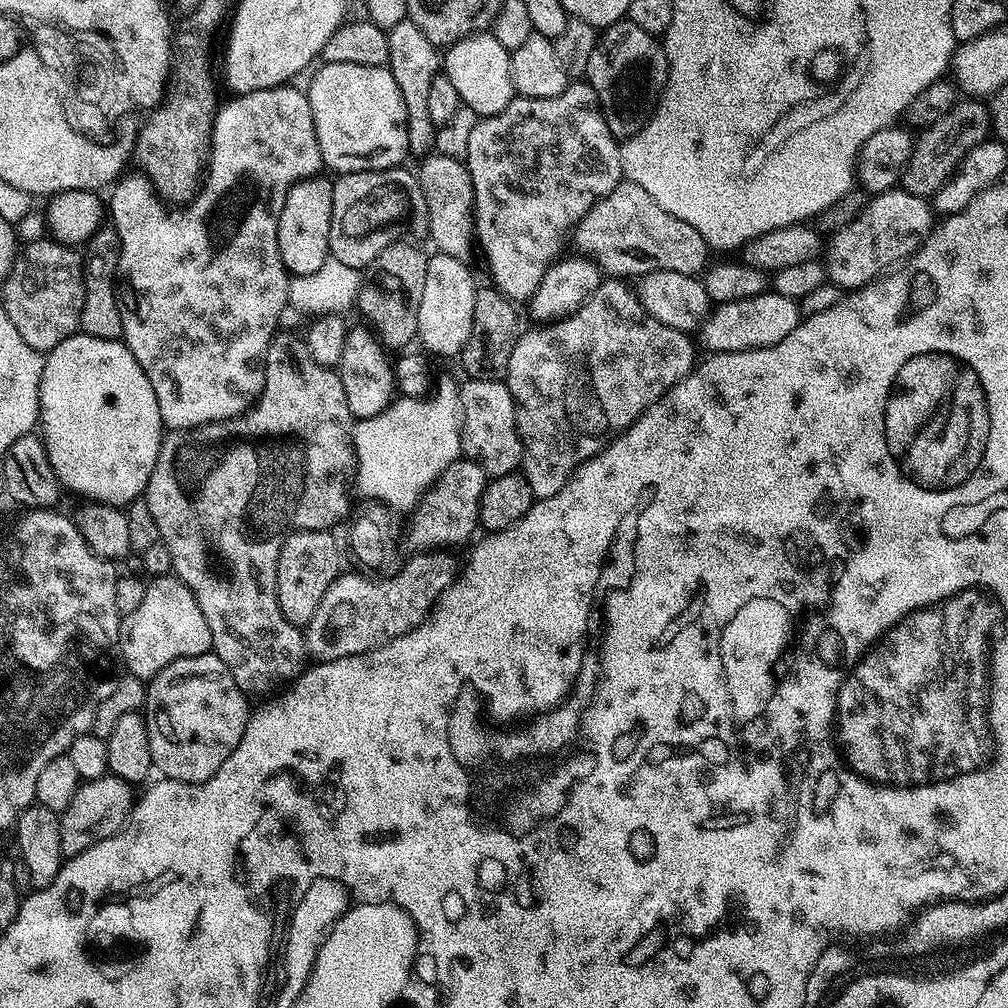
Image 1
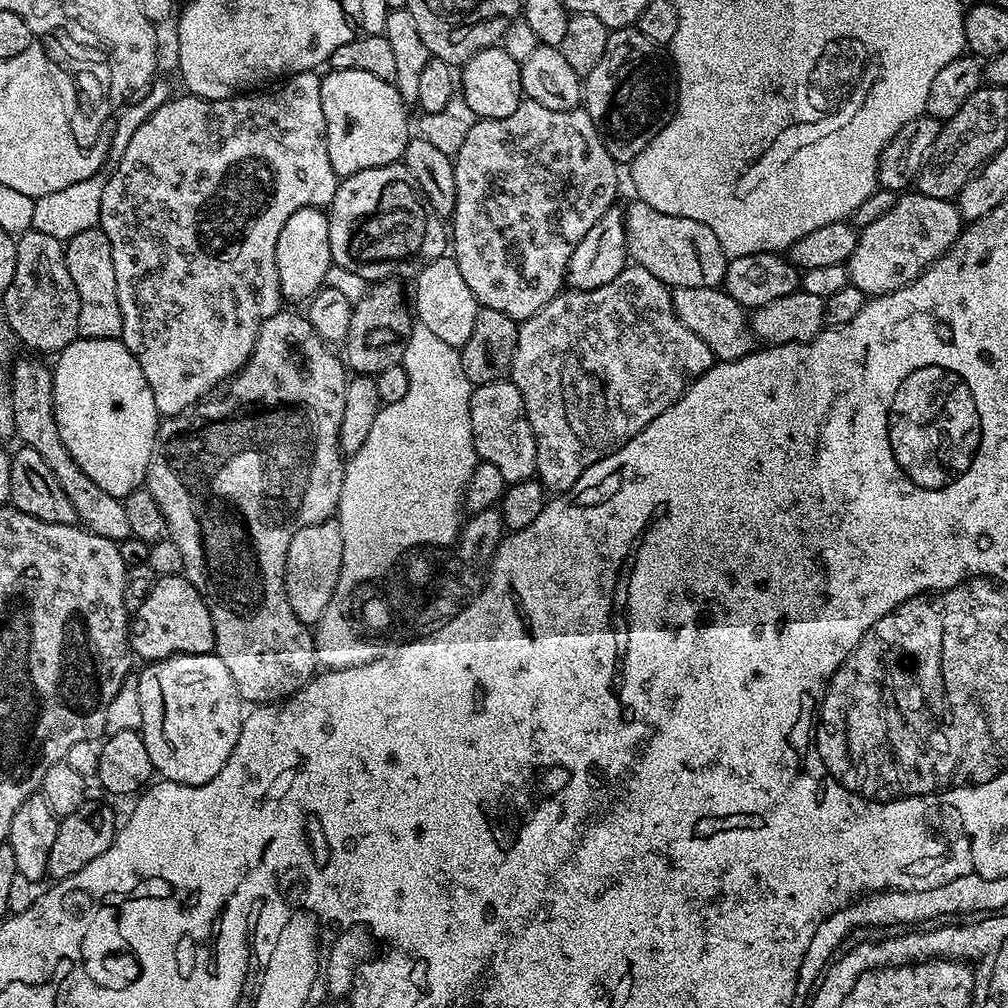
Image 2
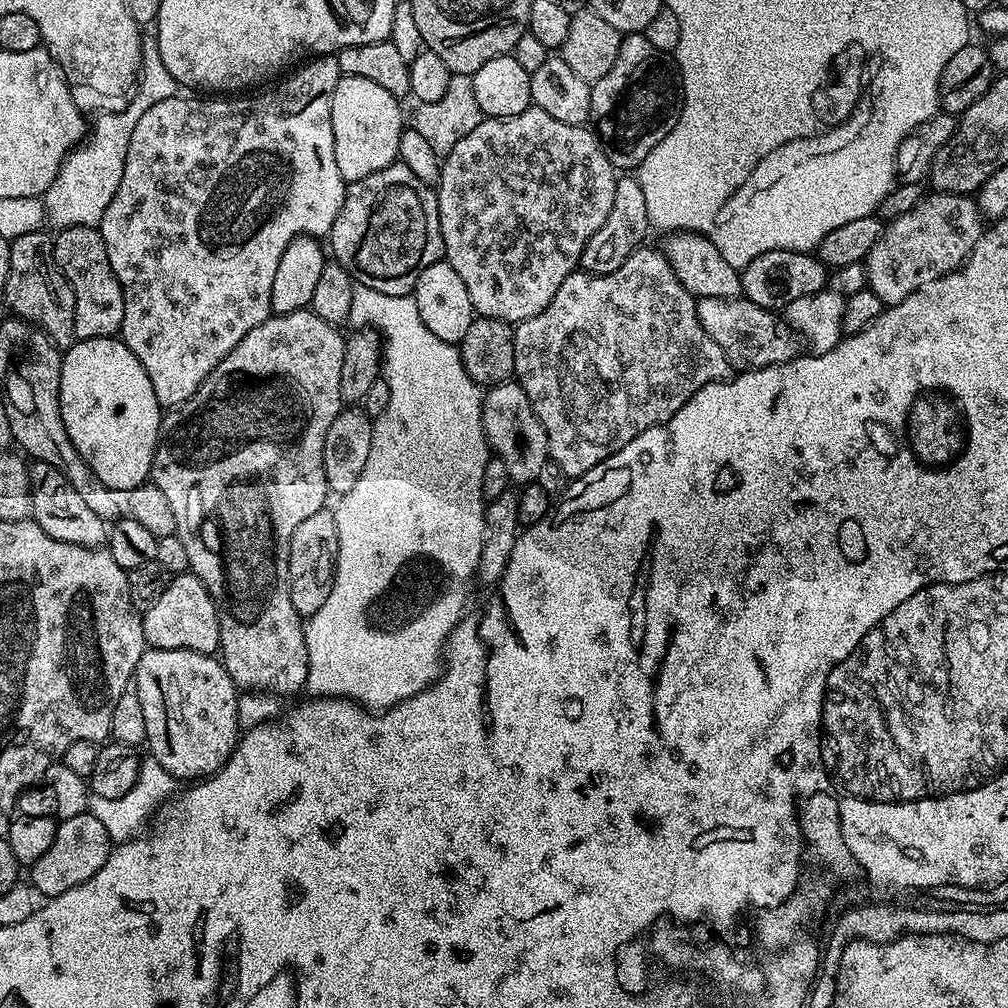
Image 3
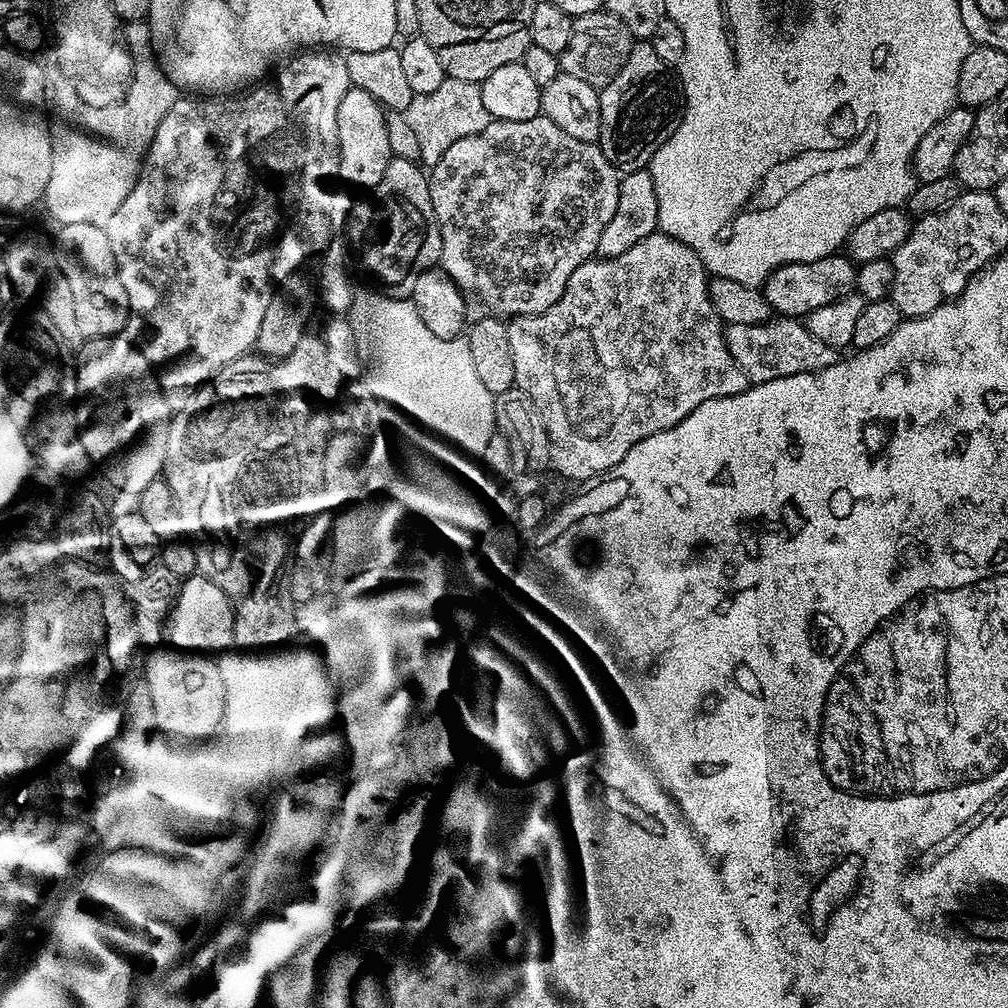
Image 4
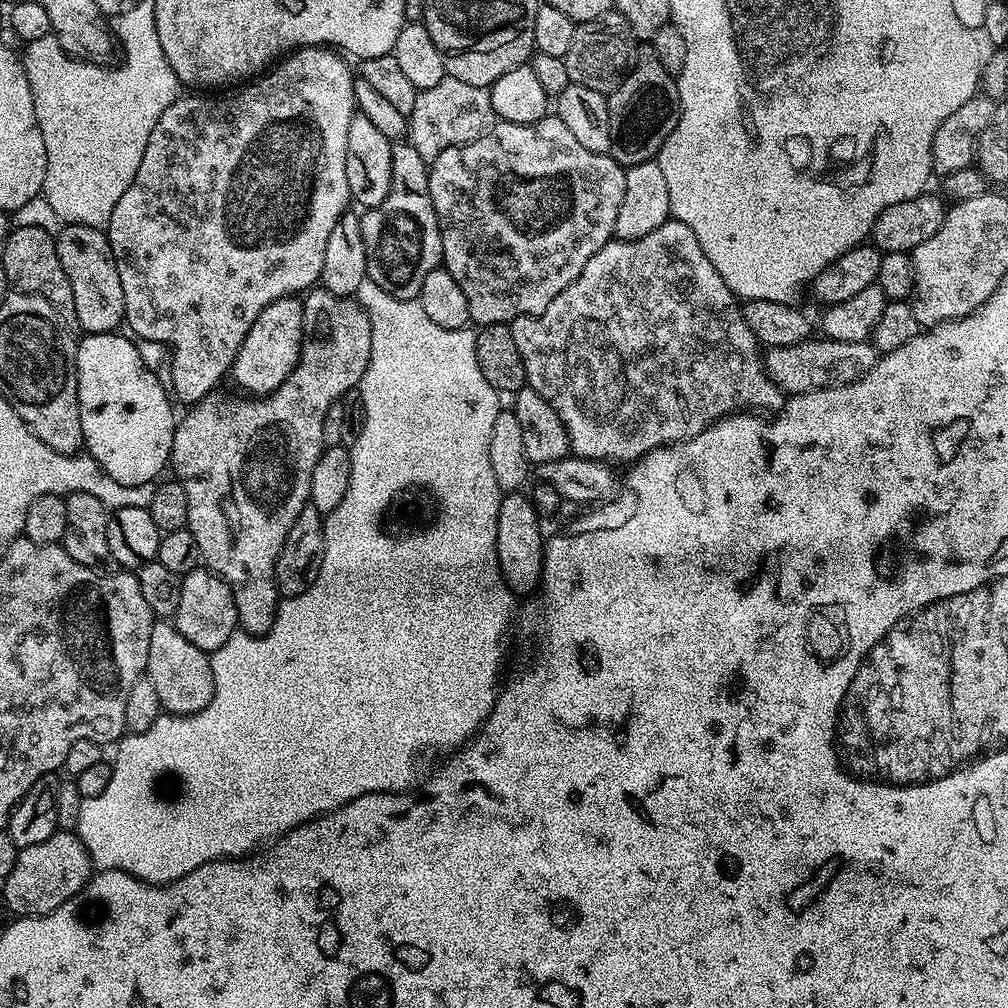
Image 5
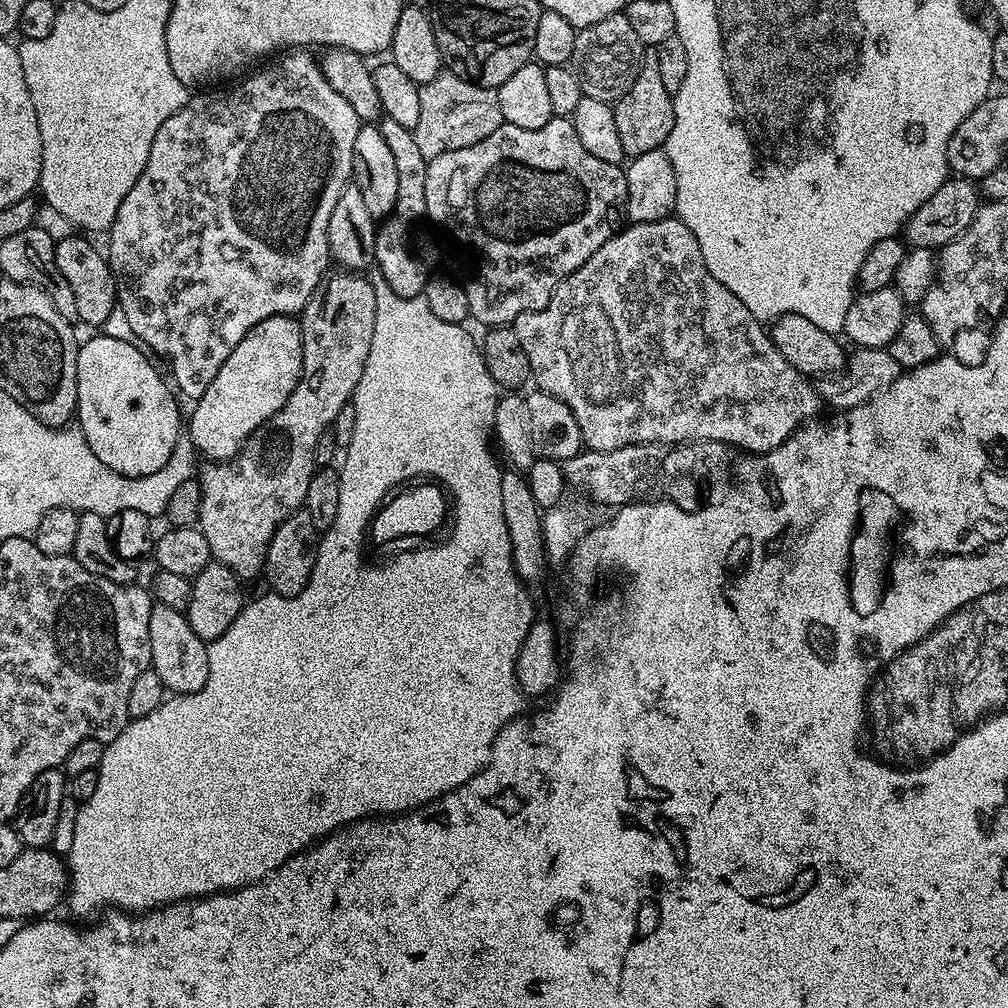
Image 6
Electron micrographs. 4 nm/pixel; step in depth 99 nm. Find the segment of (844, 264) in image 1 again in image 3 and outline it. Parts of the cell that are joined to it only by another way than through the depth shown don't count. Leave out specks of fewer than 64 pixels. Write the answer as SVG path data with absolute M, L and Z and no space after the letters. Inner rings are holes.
M953 192L925 195L924 199L918 202L918 206L914 206L914 210L902 214L902 218L887 221L883 234L878 238L878 242L874 242L874 250L870 250L870 254L862 262L868 274L868 287L874 290L874 294L878 294L878 298L882 298L885 306L902 302L911 292L930 286L930 282L959 268L972 253L972 248L981 235L982 217L971 195L959 196Z

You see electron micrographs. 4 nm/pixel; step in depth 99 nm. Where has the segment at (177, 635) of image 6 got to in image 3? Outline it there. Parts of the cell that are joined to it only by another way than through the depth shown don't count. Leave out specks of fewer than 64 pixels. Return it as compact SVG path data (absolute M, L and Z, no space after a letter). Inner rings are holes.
M148 648L142 658L138 658L134 686L142 702L142 715L146 717L146 748L152 751L149 752L151 759L157 760L162 770L169 772L177 781L192 782L219 772L227 764L242 735L240 701L236 683L215 655L190 650Z

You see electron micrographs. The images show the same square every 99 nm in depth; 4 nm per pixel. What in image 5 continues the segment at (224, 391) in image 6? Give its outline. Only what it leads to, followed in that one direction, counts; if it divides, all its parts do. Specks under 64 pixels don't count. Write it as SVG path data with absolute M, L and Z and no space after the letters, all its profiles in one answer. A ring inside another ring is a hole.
M283 296L258 318L254 318L254 326L250 326L250 334L242 342L242 346L236 355L236 361L230 369L231 379L236 379L236 384L240 388L245 388L245 393L256 398L267 398L271 396L292 371L296 369L296 364L300 361L300 347L304 344L304 309L305 301L302 302L296 296Z

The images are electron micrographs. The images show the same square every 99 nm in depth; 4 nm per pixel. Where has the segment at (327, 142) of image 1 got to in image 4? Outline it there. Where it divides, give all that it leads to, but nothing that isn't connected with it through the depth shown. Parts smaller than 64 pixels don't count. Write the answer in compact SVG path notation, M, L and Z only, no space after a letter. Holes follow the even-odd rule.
M349 87L338 106L338 132L340 142L340 178L353 189L371 190L382 182L386 166L392 161L390 134L386 132L386 109L375 96L361 88ZM353 184L353 185L352 185Z

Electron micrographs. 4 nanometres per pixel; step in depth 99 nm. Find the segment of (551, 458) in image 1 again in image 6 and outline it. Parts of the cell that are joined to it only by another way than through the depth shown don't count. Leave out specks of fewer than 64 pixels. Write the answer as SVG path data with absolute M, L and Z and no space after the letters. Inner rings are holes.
M678 218L646 222L645 224L629 223L627 226L621 227L620 231L615 236L610 237L579 270L567 276L556 287L546 307L537 312L518 314L518 318L514 321L514 327L518 334L518 342L522 342L522 350L526 350L526 358L530 358L530 370L535 387L541 392L548 392L554 398L562 398L562 402L566 402L566 406L570 406L570 410L574 410L574 418L578 422L583 447L593 452L609 452L631 444L671 446L673 444L691 444L693 440L717 440L733 449L745 448L743 451L748 454L767 454L773 452L778 446L782 446L782 442L790 439L796 433L796 429L805 422L811 422L821 415L822 401L820 393L816 391L815 383L809 377L803 376L798 370L794 370L794 366L790 366L790 362L786 362L786 358L782 358L782 354L774 346L771 335L766 331L765 325L756 320L754 314L750 314L750 310L746 310L746 306L742 306L742 302L738 302L738 298L734 298L734 294L730 294L730 290L726 290L726 286L722 286L722 282L718 282L718 278L714 278L714 274L710 274L710 270L706 270L706 262L702 262L702 250L698 250L698 238L694 238L694 234L690 234L690 230Z

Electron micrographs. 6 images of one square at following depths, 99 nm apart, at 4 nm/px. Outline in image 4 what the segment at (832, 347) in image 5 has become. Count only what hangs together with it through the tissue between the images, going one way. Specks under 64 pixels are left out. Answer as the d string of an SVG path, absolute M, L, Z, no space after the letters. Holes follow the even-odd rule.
M769 318L763 324L730 324L724 329L726 346L752 384L786 378L790 374L817 372L836 363L837 349L810 334L807 323L796 318Z

